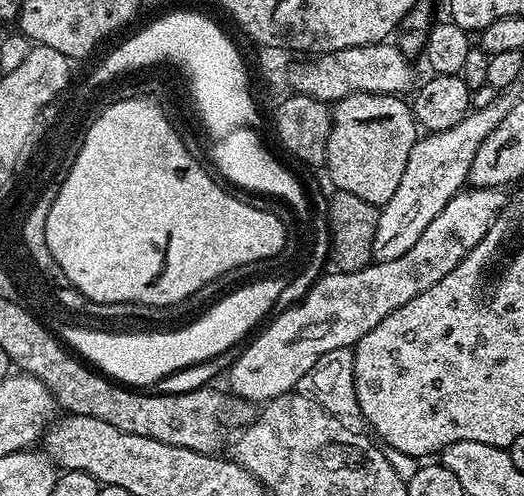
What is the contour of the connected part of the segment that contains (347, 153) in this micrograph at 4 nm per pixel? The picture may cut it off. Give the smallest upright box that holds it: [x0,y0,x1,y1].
[324,93,418,205]

